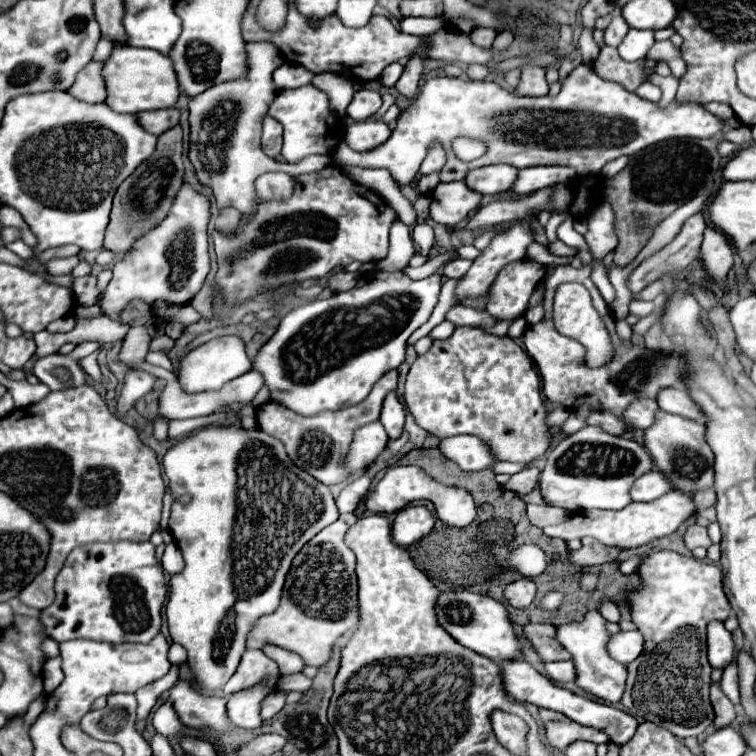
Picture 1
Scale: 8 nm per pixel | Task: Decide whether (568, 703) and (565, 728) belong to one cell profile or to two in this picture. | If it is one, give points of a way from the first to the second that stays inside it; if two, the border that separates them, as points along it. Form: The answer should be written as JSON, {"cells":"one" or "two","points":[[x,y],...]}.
{"cells":"two","points":[[540,708],[561,712],[569,717],[569,719],[573,719],[573,721],[585,727],[592,727],[606,733],[610,744]]}

